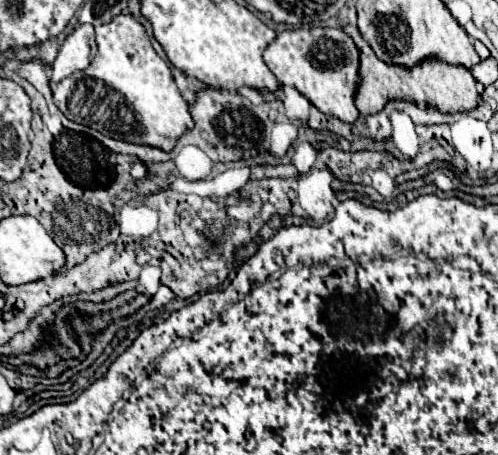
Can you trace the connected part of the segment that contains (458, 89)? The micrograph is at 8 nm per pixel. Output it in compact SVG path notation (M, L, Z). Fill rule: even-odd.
M346 24L344 32L354 40L356 48L360 50L360 70L358 70L358 84L356 84L356 94L354 94L354 104L360 110L360 114L372 114L384 108L384 104L390 98L404 98L412 102L432 102L438 110L442 112L458 112L458 110L470 110L478 102L478 92L476 92L476 82L464 66L448 64L440 58L426 58L412 68L404 68L398 64L386 64L382 62L370 44L362 38L358 26Z

